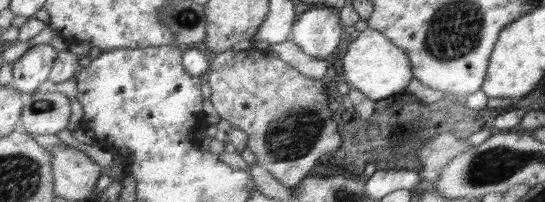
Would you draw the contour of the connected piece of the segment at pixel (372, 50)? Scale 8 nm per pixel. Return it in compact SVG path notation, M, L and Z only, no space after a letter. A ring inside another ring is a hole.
M368 27L360 31L356 40L348 42L346 45L347 49L341 59L345 82L364 93L369 99L377 101L377 99L385 99L393 93L399 93L413 79L409 55L394 45L390 38L381 31Z

